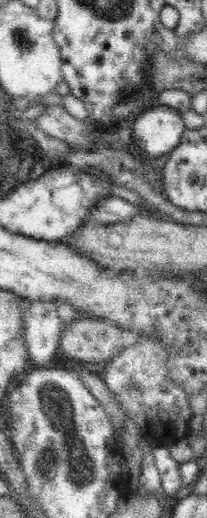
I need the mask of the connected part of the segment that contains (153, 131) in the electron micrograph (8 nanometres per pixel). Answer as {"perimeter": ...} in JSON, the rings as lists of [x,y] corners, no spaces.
{"perimeter":[[[158,101],[136,115],[131,125],[137,146],[149,157],[172,153],[179,146],[186,129],[183,112]]]}

